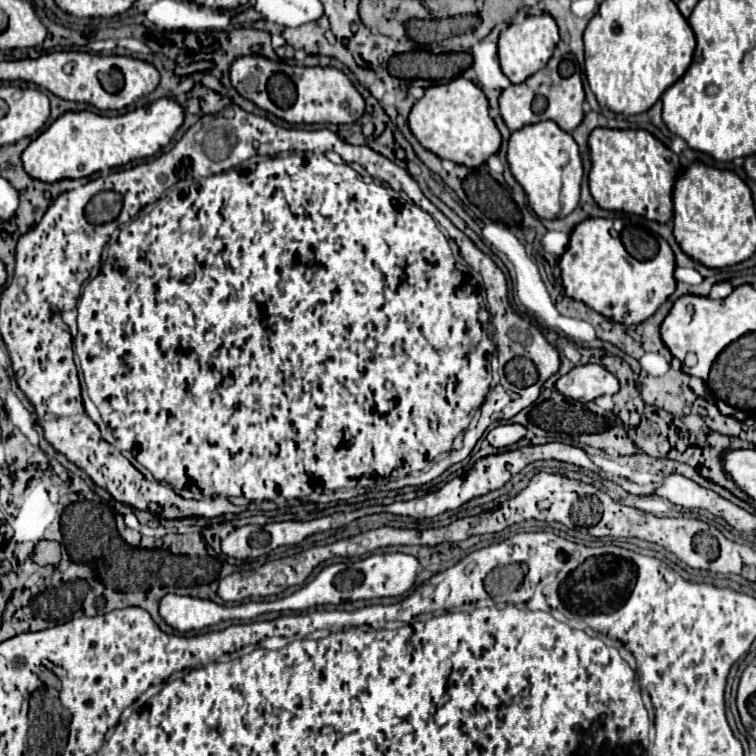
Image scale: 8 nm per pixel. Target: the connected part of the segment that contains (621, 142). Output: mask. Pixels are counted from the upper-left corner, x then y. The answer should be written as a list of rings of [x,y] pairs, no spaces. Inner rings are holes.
[[[596,128],[588,140],[592,170],[590,192],[604,210],[646,216],[648,220],[666,224],[674,216],[672,190],[680,176],[680,158],[646,130],[610,130]]]

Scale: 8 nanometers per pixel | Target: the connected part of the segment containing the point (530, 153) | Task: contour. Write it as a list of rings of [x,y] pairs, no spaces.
[[[538,122],[512,132],[508,144],[508,164],[514,178],[524,188],[532,210],[540,218],[564,218],[578,206],[584,176],[580,150],[574,138],[560,130],[556,122]]]

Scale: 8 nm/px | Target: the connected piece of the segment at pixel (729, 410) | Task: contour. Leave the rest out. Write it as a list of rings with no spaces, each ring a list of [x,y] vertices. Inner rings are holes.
[[[721,400],[716,401],[716,406],[723,415],[732,416],[732,418],[736,418],[736,420],[740,420],[740,422],[744,422],[744,420],[748,418],[744,412],[740,412],[740,410],[731,407]]]

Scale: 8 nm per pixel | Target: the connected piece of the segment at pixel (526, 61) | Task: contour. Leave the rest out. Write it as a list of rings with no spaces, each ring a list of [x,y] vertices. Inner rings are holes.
[[[550,14],[528,16],[520,24],[510,24],[504,32],[500,32],[500,38],[498,38],[498,60],[500,60],[502,72],[508,76],[512,84],[524,82],[534,72],[538,72],[548,64],[558,40],[560,40],[558,26]]]

